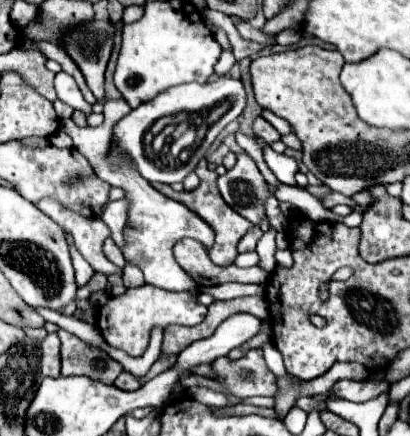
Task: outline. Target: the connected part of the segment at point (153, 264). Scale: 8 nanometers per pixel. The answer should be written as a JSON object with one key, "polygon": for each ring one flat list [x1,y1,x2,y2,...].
{"polygon":[[124,98,118,100,106,100,104,104,104,122,98,128,78,128,74,122,62,120,62,130,70,134,74,140,74,148,86,156,86,160,92,164,96,174,108,182,110,186,120,186,126,190,126,198,130,200,130,210,128,210,128,226,124,228,124,256,128,262,138,264,140,270,144,272,144,280,152,286,172,290,172,292,184,292,184,290,194,290,198,288,197,283,178,266,178,262,172,256,172,246,182,240,182,238,196,238,206,246,206,250,212,248,214,244,214,232,210,226,196,216,192,210,188,210,184,204,178,204,176,200,166,198,160,194,150,182,146,182,136,170,130,160,122,160,120,164,110,162,110,138,114,138,114,122,122,120,132,108]]}

